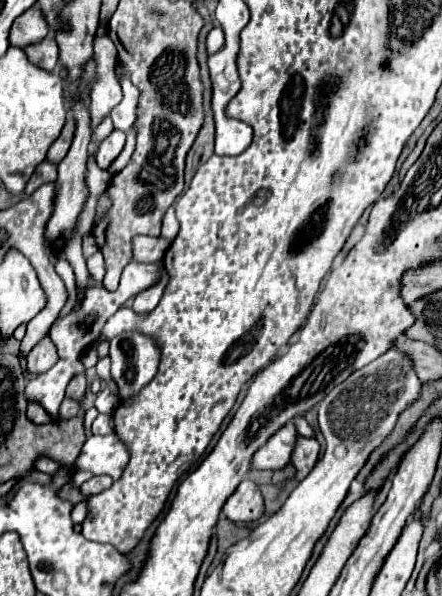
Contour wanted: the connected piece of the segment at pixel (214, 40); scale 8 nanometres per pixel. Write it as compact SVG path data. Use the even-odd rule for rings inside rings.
M220 27L213 28L206 37L206 53L212 55L224 45L224 33Z

